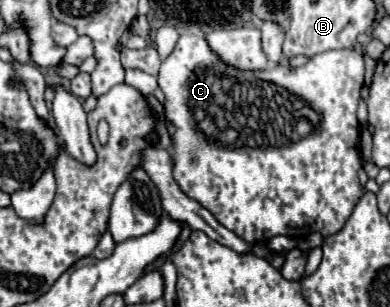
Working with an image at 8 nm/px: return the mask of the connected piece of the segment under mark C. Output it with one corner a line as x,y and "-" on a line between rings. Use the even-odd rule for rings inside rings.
180,36
174,52
166,60
162,60
160,74
158,74
158,86
166,94
166,104
164,104
166,118
170,122
174,122
174,126
176,126
176,132
172,136
174,180
178,182
178,186
182,188
184,194
188,194
190,198
196,198
206,210
210,210
214,214
214,218
222,226
232,230
236,236
244,238
244,242
248,242
248,244
264,242
278,234
300,238
310,232
320,232
326,238
326,236
340,232
344,228
346,220
350,218
354,206
358,204
358,200
364,194
360,180
356,184
358,170
362,166
360,152
356,146
358,134
360,134
358,120
356,120
356,108
358,108
362,84
364,84
364,58
360,52
356,52
352,48
350,50
328,50
324,54
316,54
314,58
310,58
310,62
306,66
300,66
300,68
292,68
288,64
276,64
274,68
268,68
264,72
242,72
242,70
232,70
232,66
224,66
224,62
220,62
220,58
216,58
216,54
212,54
212,50
208,50
206,38
-
306,100
314,100
314,110
308,106

